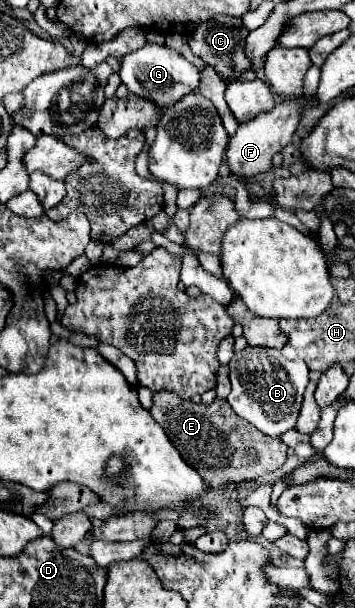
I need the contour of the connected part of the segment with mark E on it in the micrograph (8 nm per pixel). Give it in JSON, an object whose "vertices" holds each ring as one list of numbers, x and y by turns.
{"vertices":[[169,390,153,392,151,416,161,424,171,444,179,450,181,458,205,478,209,486,225,486,231,482,257,480,263,474,279,470,287,458,287,444,281,438,271,438,255,426,239,418,227,400,215,398,213,404,195,404,183,400]]}

